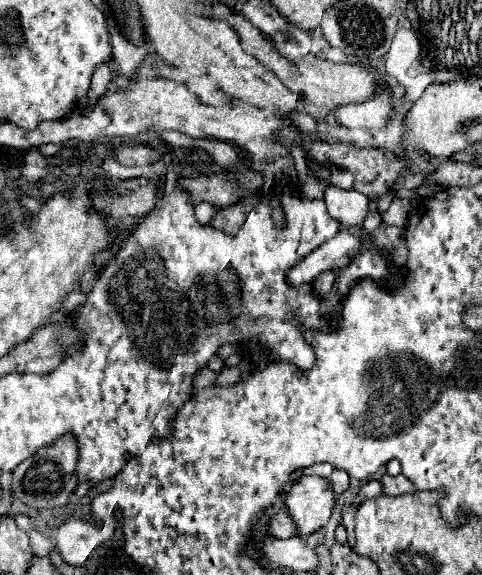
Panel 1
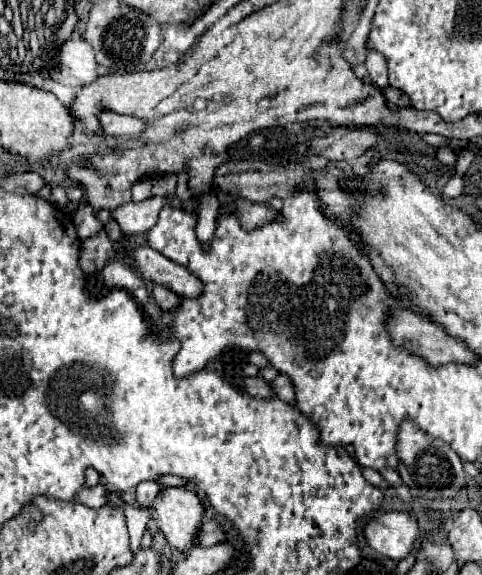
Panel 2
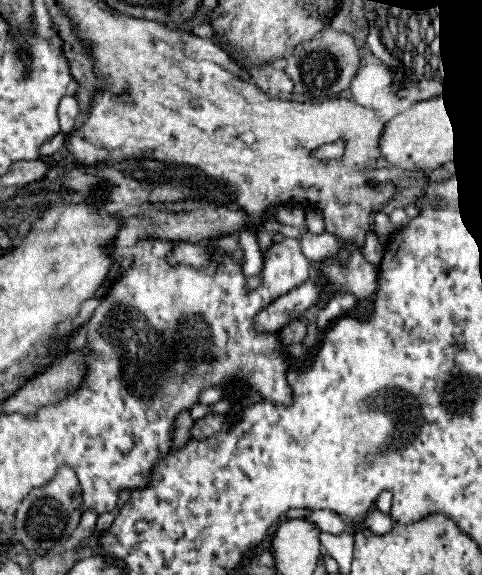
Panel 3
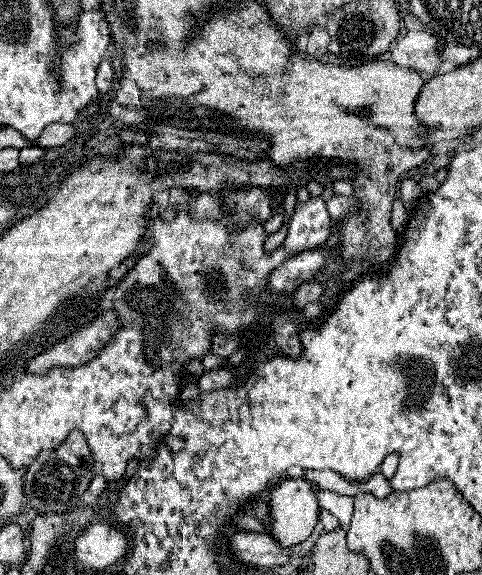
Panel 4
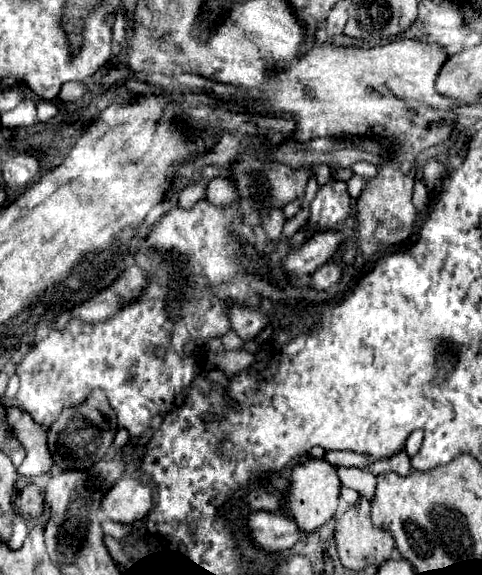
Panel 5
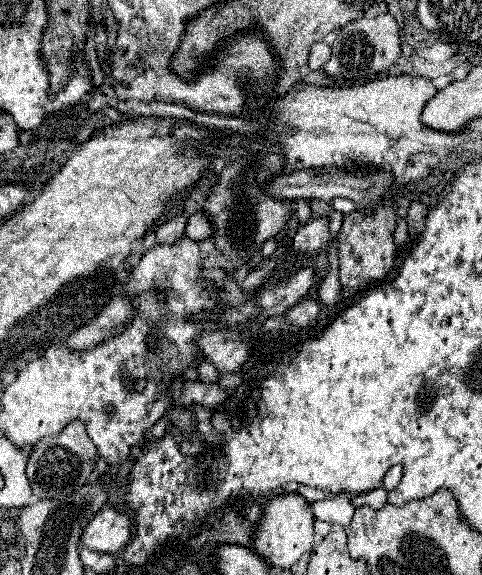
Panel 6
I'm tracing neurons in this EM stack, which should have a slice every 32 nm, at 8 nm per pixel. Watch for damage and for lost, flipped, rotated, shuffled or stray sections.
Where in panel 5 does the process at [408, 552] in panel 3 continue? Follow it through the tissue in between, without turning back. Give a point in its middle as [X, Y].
[443, 520]

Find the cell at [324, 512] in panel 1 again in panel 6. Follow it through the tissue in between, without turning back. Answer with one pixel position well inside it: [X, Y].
[288, 526]

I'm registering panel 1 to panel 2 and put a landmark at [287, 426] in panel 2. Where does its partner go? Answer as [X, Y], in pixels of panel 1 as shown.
[198, 417]

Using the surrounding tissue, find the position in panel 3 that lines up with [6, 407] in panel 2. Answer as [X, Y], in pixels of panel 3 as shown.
[463, 425]

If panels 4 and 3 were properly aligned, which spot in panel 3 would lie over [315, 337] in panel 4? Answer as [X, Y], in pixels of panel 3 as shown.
[301, 380]

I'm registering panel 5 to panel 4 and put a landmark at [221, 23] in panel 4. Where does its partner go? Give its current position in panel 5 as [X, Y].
[239, 3]

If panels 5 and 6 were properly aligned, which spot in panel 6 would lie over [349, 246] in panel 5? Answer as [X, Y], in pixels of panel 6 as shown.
[329, 280]

